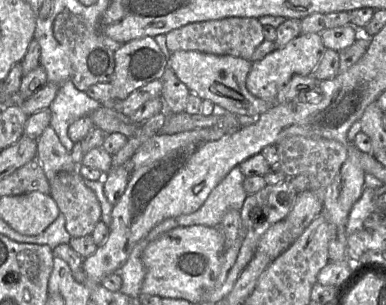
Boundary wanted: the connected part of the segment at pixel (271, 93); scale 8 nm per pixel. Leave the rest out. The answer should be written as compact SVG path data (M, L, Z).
M318 33L299 34L284 47L276 48L263 59L252 62L246 78L246 88L262 100L273 101L293 76L312 75L325 50Z

